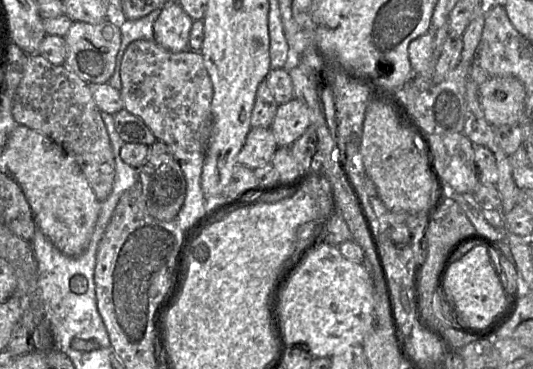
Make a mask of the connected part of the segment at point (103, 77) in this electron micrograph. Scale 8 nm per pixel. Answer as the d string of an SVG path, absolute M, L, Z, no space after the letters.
M109 20L97 24L75 21L64 35L66 59L64 65L88 84L108 83L114 73L116 56L121 45L121 31Z

